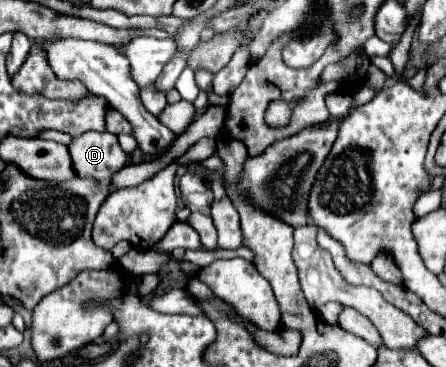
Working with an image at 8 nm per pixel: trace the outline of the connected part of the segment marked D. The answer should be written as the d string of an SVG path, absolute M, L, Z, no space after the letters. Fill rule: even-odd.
M87 132L73 138L73 142L69 144L69 154L79 178L93 178L97 182L107 182L117 170L127 164L127 154L121 150L117 136L109 132Z

